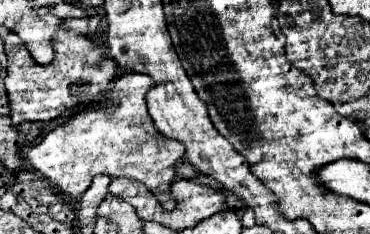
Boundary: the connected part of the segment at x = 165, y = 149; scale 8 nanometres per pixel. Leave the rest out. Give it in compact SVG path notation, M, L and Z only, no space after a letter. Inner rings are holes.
M126 73L118 77L114 91L106 93L102 101L88 105L64 125L52 129L40 143L24 147L22 157L66 197L82 195L96 175L108 173L112 177L142 181L158 197L162 207L172 211L176 201L170 197L170 185L176 175L176 161L184 155L184 145L164 137L154 127L146 109L146 93L152 87L154 79L148 75Z

